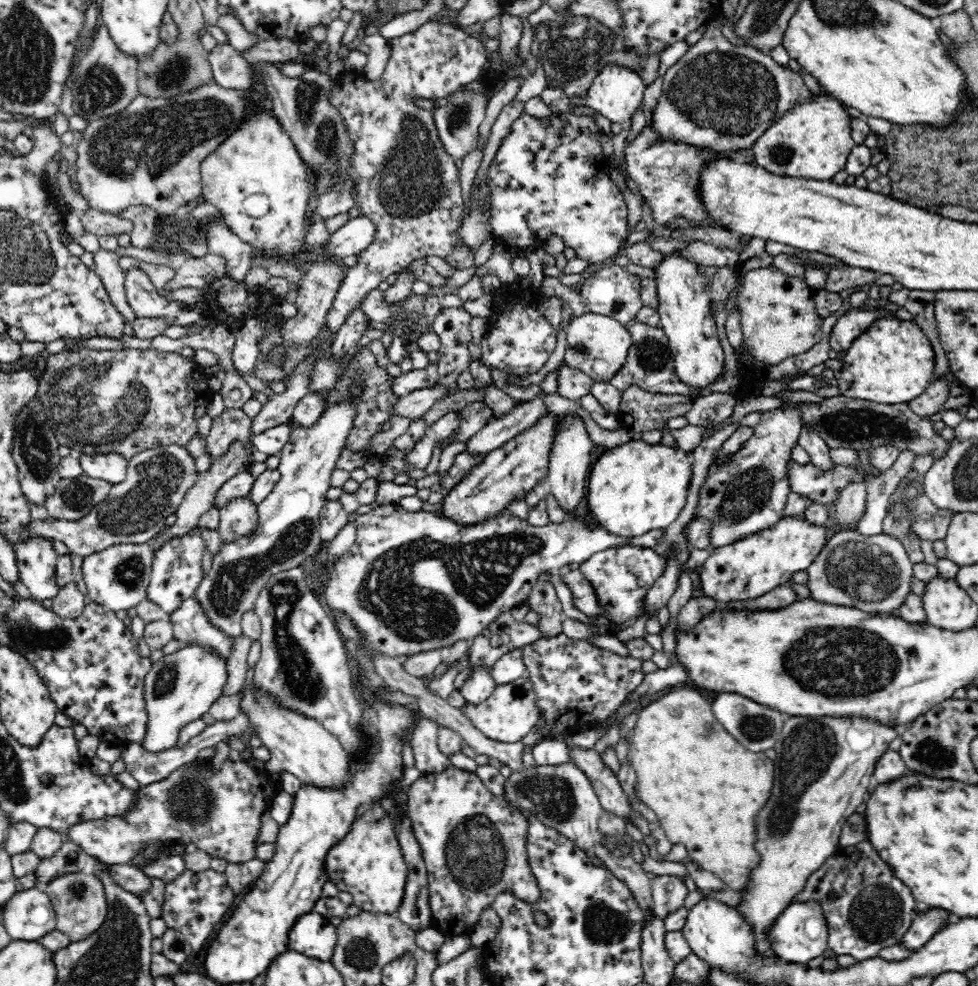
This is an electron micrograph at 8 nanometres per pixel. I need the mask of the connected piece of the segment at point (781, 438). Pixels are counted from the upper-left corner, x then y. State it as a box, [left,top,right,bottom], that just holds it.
[694,409,801,550]

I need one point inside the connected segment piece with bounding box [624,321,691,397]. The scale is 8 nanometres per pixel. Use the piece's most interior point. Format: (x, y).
(650, 360)

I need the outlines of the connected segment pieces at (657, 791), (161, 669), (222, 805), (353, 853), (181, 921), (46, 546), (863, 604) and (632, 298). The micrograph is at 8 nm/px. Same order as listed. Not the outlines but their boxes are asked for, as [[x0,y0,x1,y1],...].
[[627,685,774,890],[143,644,230,752],[66,757,282,865],[325,803,408,916],[162,868,234,952],[12,537,59,600],[804,528,915,614],[580,265,644,324]]

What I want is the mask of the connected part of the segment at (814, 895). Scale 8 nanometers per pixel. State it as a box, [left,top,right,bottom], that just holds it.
[792,841,916,962]

